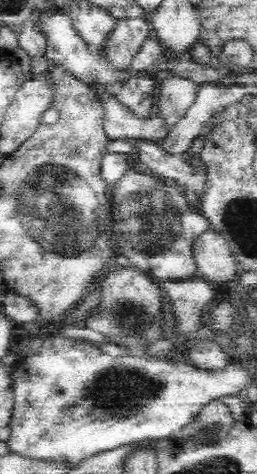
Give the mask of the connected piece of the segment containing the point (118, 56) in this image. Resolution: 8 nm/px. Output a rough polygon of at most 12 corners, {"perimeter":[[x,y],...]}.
{"perimeter":[[147,16],[117,20],[105,55],[129,68],[155,37]]}

